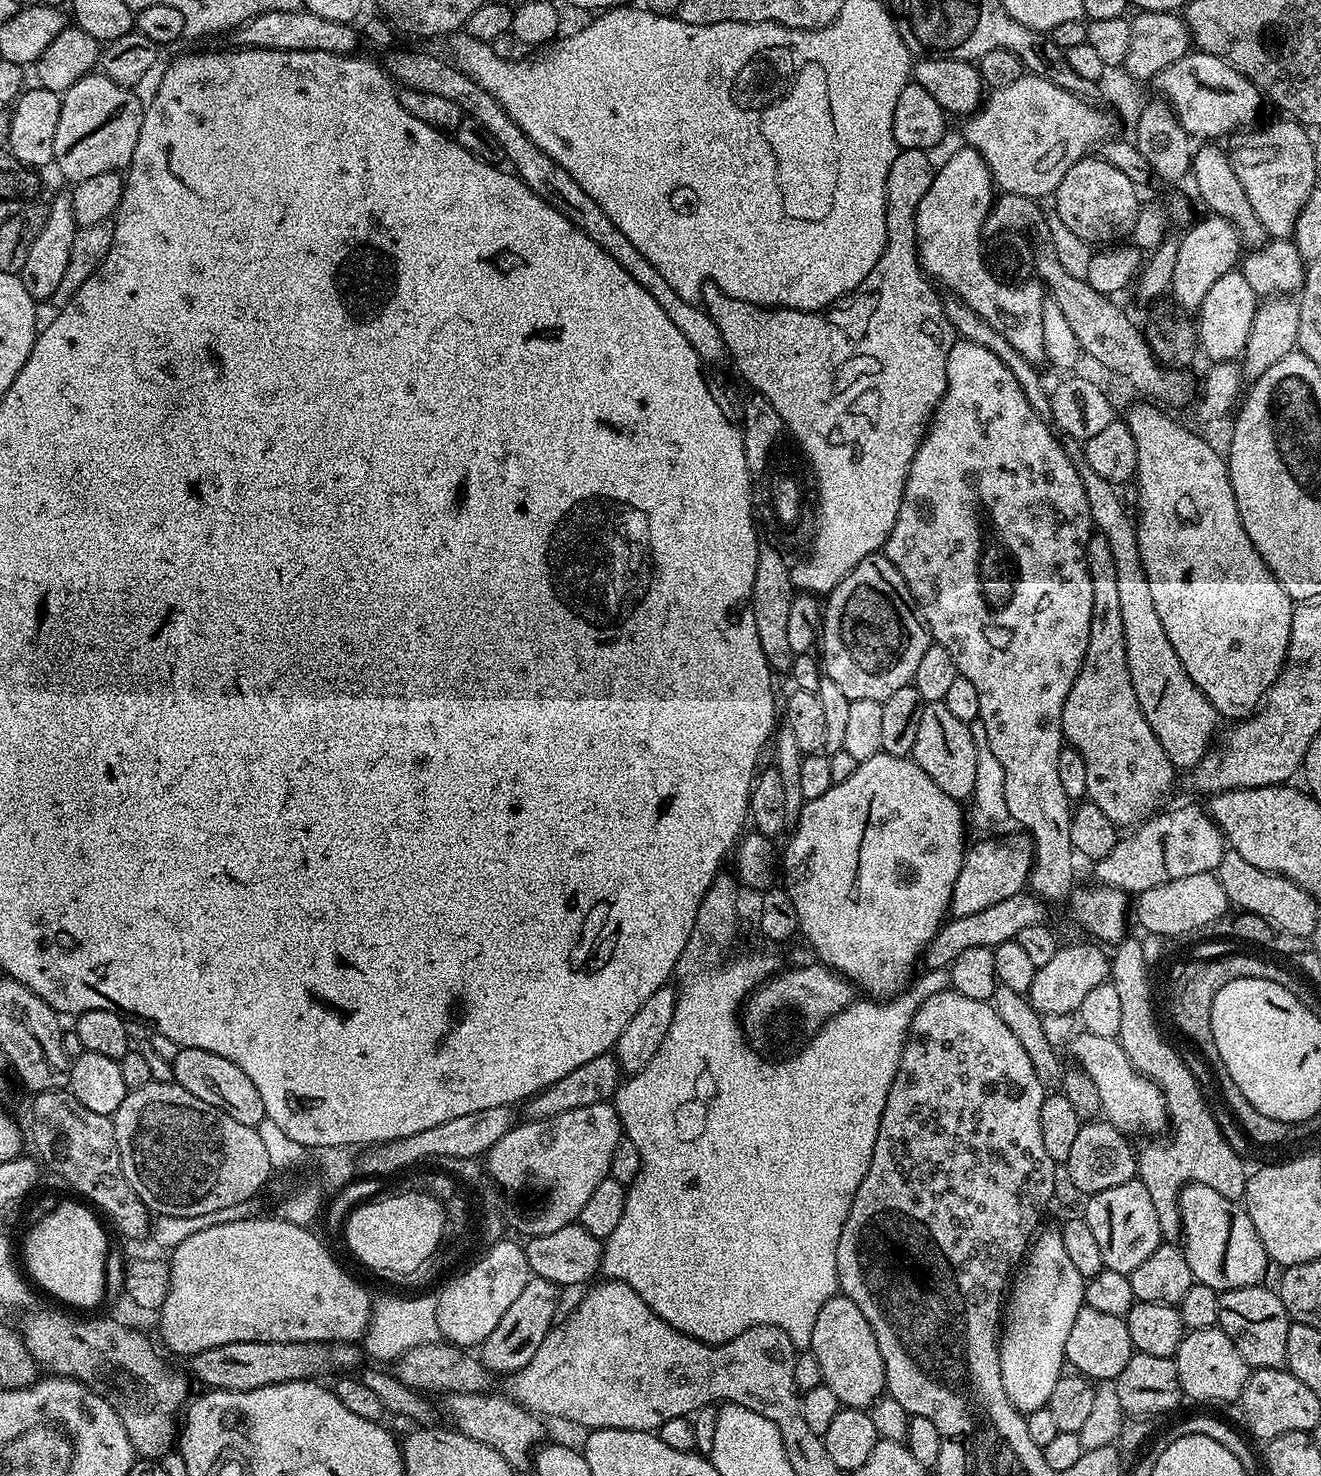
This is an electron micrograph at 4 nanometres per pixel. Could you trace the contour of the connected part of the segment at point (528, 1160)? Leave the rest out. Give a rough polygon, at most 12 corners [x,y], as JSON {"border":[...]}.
{"border":[[610,1102],[517,1124],[486,1154],[505,1221],[579,1219],[624,1135]]}

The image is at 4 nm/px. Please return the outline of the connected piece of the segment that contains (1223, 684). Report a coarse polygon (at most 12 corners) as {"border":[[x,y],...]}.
{"border":[[1152,402],[1138,550],[1158,619],[1221,717],[1280,677],[1294,601],[1228,461]]}

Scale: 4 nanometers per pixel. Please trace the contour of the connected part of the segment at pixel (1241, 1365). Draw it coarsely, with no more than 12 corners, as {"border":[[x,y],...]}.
{"border":[[1218,1326],[1175,1354],[1181,1393],[1239,1401],[1250,1369]]}

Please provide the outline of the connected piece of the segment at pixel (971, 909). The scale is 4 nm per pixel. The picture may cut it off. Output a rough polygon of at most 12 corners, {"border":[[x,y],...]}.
{"border":[[1027,835],[967,849],[953,917],[978,914],[1025,891]]}

